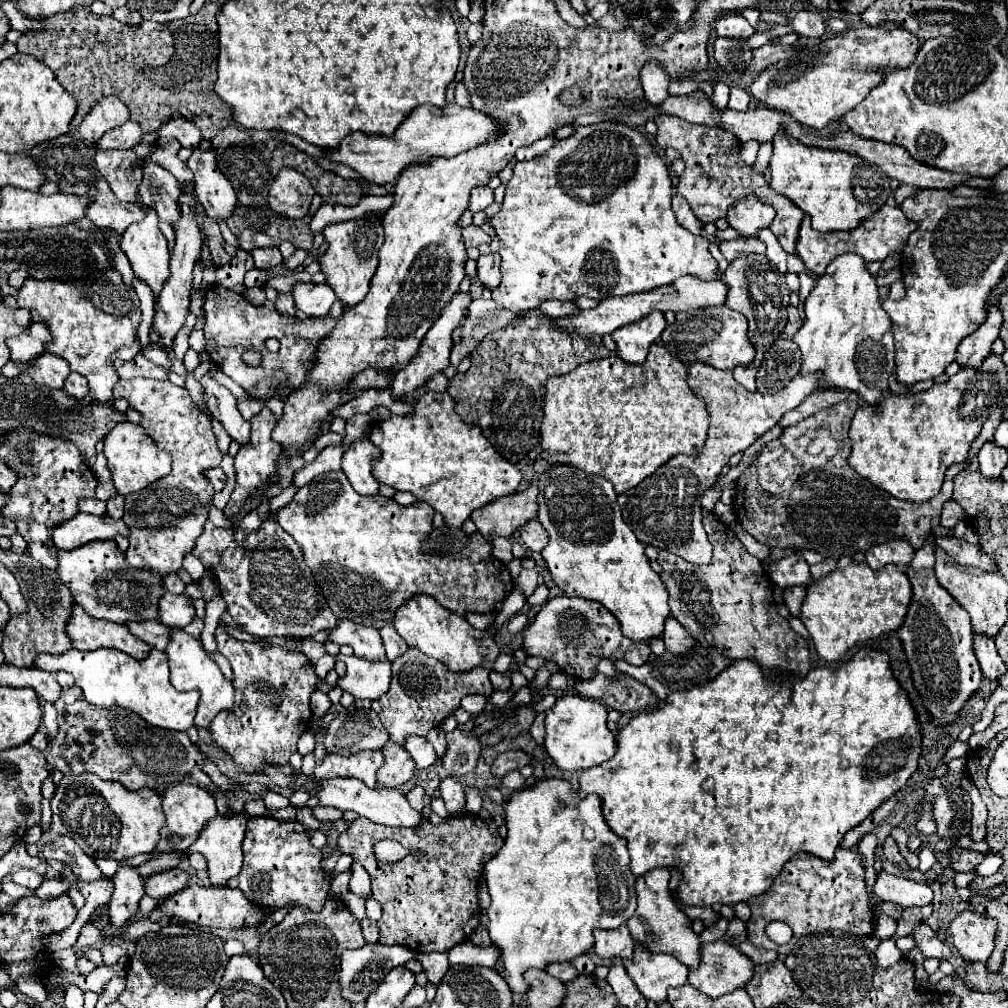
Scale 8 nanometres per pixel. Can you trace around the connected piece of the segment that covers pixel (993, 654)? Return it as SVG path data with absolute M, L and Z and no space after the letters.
M975 635L973 649L975 649L975 657L977 657L979 665L981 665L983 675L989 681L999 681L1003 677L1003 673L1007 671L1007 665L999 657L995 641L991 637L985 637L985 635Z

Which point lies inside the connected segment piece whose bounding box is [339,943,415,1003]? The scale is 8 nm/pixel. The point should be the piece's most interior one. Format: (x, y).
(363, 969)

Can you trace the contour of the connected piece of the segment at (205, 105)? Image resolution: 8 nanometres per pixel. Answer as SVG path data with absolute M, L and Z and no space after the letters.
M207 1L197 15L189 15L181 21L171 21L171 23L143 21L139 27L131 27L115 21L113 17L95 15L89 11L89 7L79 7L41 19L43 21L41 31L27 31L19 39L19 53L31 55L37 61L43 61L47 67L51 67L57 81L65 87L67 93L75 97L79 105L77 115L73 119L75 127L87 115L87 109L91 109L101 97L115 95L129 107L131 119L143 123L145 131L157 131L171 117L181 115L197 125L197 129L201 131L201 141L211 141L221 129L233 123L231 111L225 107L225 103L221 103L221 99L217 99L213 91L217 79L217 49L219 49L217 21L215 21L217 13L219 5Z

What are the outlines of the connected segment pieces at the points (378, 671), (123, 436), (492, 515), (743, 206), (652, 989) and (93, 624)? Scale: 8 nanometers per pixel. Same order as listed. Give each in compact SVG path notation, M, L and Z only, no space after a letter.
M359 657L345 659L347 671L343 677L337 679L337 687L345 693L351 693L355 699L369 699L375 701L389 689L391 679L391 663L389 661L365 661Z
M129 421L117 423L115 429L105 437L103 453L107 457L107 467L111 471L111 481L119 495L129 495L145 489L149 483L165 477L171 473L171 459L169 453L161 451L153 445L153 441L145 435L145 431Z
M533 481L533 485L523 493L495 499L489 505L473 511L471 519L475 521L479 533L485 539L493 541L495 537L511 537L535 515L537 515L537 481Z
M747 197L745 201L737 201L729 213L727 223L741 237L755 237L761 229L769 227L775 217L775 211L769 205L763 205L755 197Z
M641 945L635 947L633 957L623 961L623 965L647 1001L665 1003L667 989L681 987L687 981L687 969L681 961L669 955L653 955L641 949Z
M73 605L73 613L67 623L67 633L73 641L73 647L81 651L109 647L141 661L153 649L151 645L145 645L145 641L137 641L137 637L133 637L133 633L129 633L125 625L89 617L79 605Z

